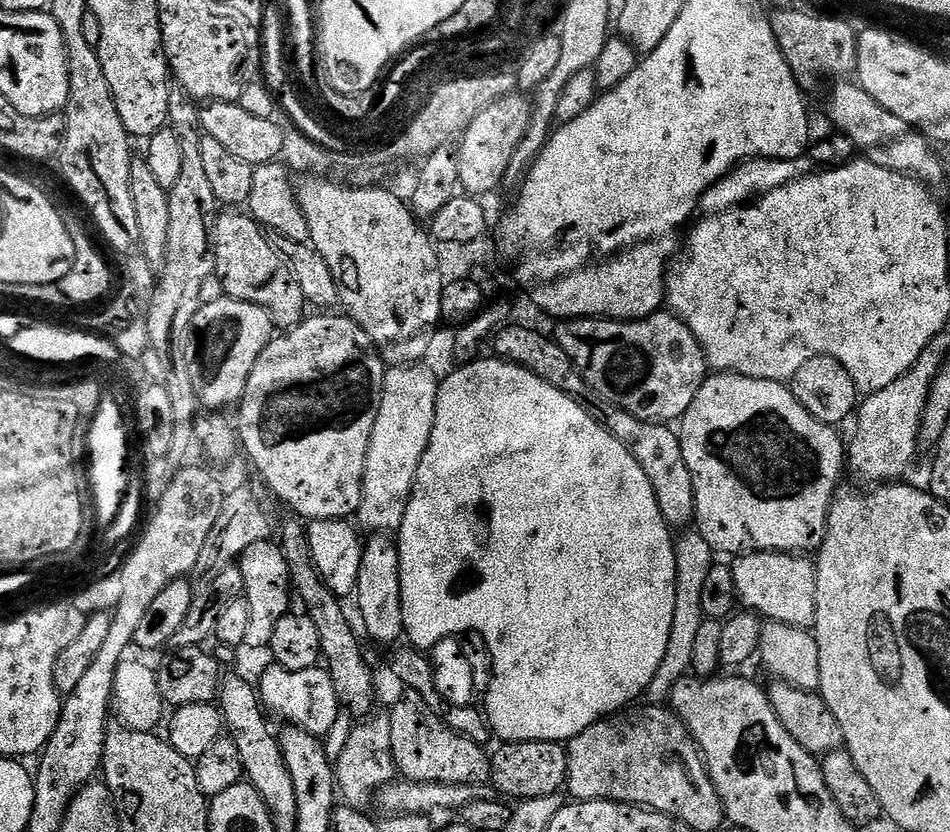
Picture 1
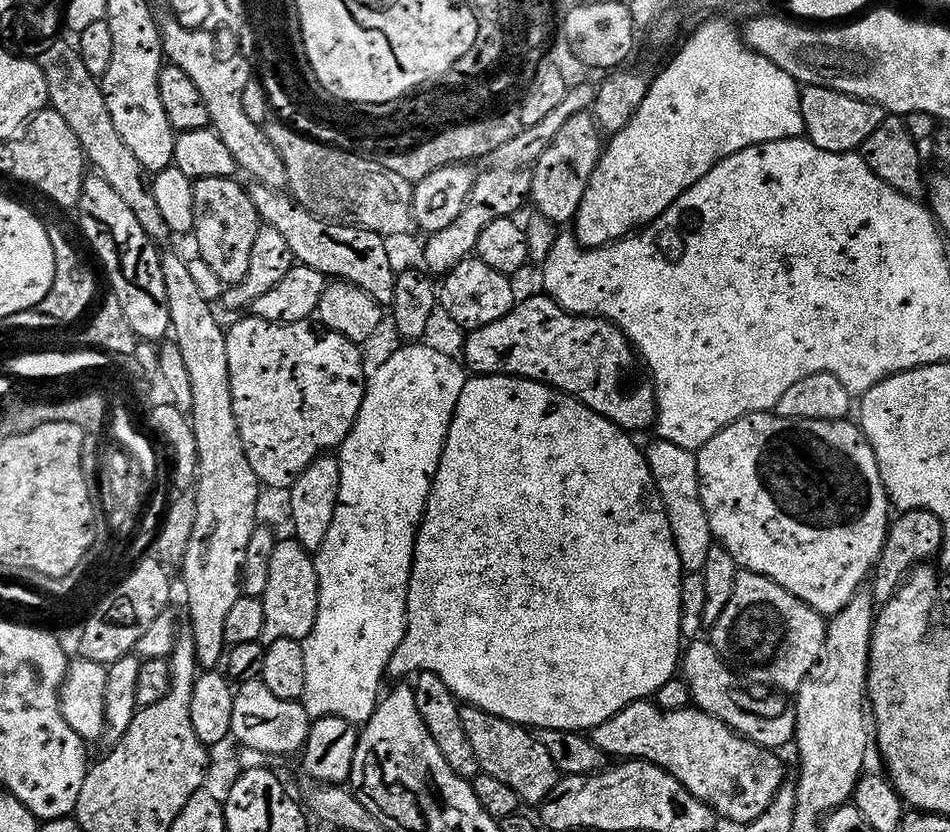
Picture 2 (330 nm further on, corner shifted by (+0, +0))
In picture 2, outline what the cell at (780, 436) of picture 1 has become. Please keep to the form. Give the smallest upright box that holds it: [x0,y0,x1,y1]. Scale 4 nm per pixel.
[696,412,890,618]

